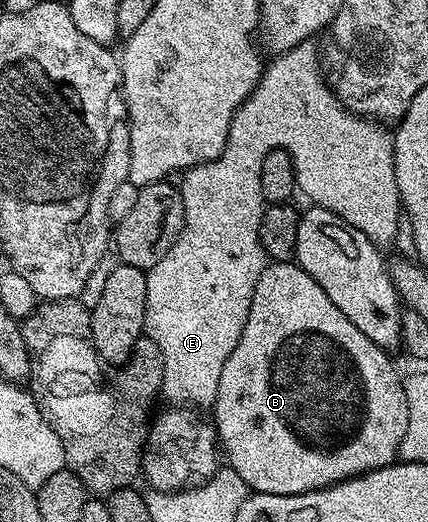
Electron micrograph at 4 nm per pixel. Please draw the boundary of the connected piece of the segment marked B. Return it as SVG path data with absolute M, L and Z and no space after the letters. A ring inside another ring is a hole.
M272 261L264 266L262 275L258 275L258 287L254 287L254 299L250 303L250 315L246 319L246 327L242 327L242 339L238 339L238 347L226 359L226 367L222 367L222 379L218 379L218 395L214 406L214 424L219 444L227 464L247 483L252 493L266 495L298 495L309 493L315 489L325 489L339 481L348 481L363 473L381 469L393 464L399 458L402 435L406 435L406 395L401 374L396 374L392 361L385 350L379 349L334 303L330 303L330 295L302 271L302 267L292 261Z

